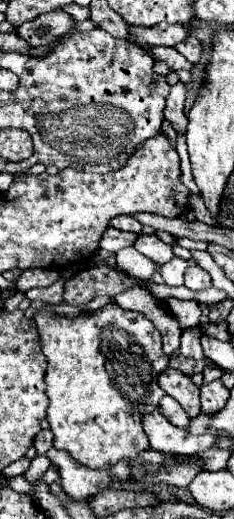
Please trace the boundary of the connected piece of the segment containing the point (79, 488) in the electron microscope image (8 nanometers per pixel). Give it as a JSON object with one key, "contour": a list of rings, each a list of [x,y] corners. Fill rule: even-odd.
{"contour":[[[51,447],[47,451],[47,457],[53,465],[59,467],[61,487],[75,501],[87,501],[89,497],[93,497],[93,493],[107,489],[107,485],[111,483],[111,477],[105,469],[85,467],[77,463],[67,451]]]}

